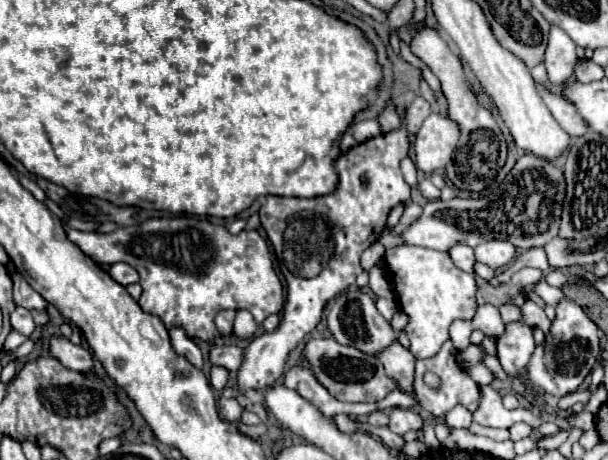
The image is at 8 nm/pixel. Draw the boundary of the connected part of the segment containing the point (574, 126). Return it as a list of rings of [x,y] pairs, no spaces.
[[[538,86],[538,92],[540,92],[544,104],[550,108],[552,116],[558,120],[558,124],[560,124],[570,136],[582,136],[582,134],[588,132],[588,126],[584,124],[584,118],[576,112],[576,108],[574,108],[570,102],[562,100],[562,98],[558,98],[558,96],[554,96],[554,94],[550,94],[544,86]]]

